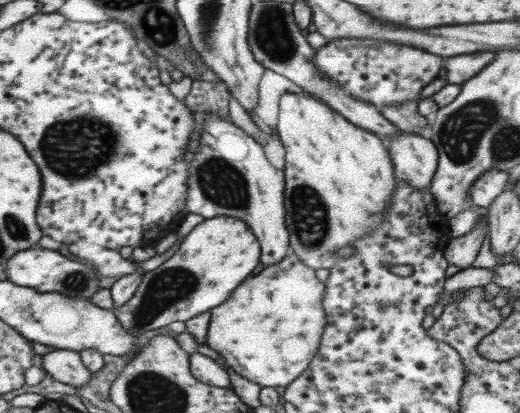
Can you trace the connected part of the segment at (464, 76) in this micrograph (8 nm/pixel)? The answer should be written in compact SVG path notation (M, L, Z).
M474 52L474 54L462 54L452 56L444 66L447 70L447 82L461 85L463 82L476 76L484 66L488 66L496 58L494 52Z

